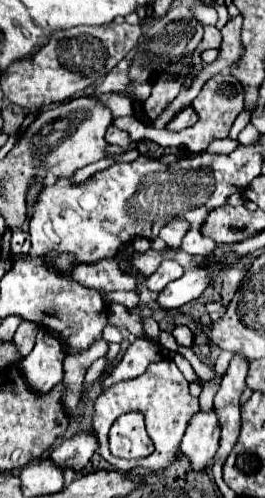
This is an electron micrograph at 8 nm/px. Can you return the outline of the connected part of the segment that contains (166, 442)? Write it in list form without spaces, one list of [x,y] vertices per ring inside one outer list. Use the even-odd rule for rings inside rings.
[[[162,360],[158,364],[150,364],[144,374],[140,374],[128,382],[118,382],[116,386],[110,386],[108,390],[104,390],[102,396],[98,396],[98,400],[94,404],[94,422],[92,422],[94,430],[98,432],[98,440],[100,440],[98,452],[118,472],[128,474],[134,468],[146,468],[152,474],[158,474],[158,472],[166,470],[174,460],[180,458],[180,440],[184,436],[190,416],[194,412],[198,412],[198,408],[200,408],[198,398],[190,396],[188,382],[172,360]],[[132,410],[138,410],[146,416],[146,430],[154,442],[154,452],[148,458],[140,458],[140,460],[118,460],[116,456],[112,456],[109,448],[110,426],[118,416],[132,412]]]

